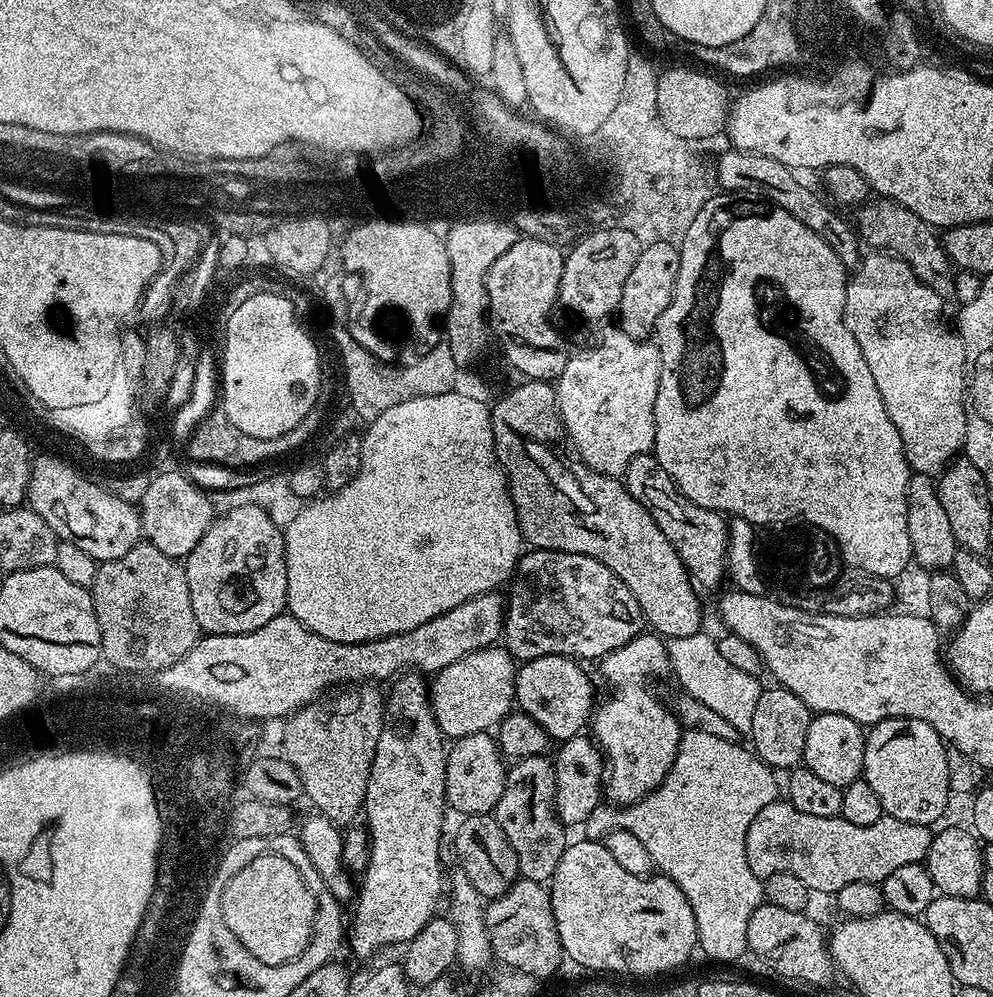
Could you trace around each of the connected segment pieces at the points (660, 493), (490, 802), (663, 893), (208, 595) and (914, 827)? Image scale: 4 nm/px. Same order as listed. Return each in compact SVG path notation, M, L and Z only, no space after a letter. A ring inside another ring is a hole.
M652 452L638 454L626 466L622 483L628 493L658 522L658 530L670 538L670 546L678 550L678 558L688 567L688 574L701 589L716 588L726 580L728 572L728 520L721 513L710 510L706 506L698 506L690 502L680 493L680 488L675 480L662 470L658 458Z
M479 732L464 736L461 740L451 741L446 758L446 794L447 807L465 816L486 816L495 813L498 798L506 786L508 768L506 757L500 753L500 746L495 735Z
M578 839L569 843L568 849L562 854L562 862L558 862L558 870L554 870L550 881L550 891L552 894L552 909L554 910L554 922L558 926L558 938L564 947L565 957L569 961L581 964L584 968L593 968L596 972L621 972L624 976L656 976L659 972L672 972L675 968L680 968L688 960L688 955L697 951L696 943L696 923L694 922L694 910L682 894L682 890L669 877L663 874L649 874L646 876L635 876L630 874L630 870L622 870L618 862L610 854L610 850L604 847L600 840Z
M253 504L238 506L230 511L217 515L202 534L197 545L187 554L183 561L186 582L190 586L190 606L194 606L194 618L198 618L201 629L213 636L233 636L234 634L246 634L258 630L258 626L266 626L270 618L281 615L288 603L288 591L286 590L286 558L284 557L284 534L283 531L269 518L266 510L262 510Z
M778 798L773 804L762 806L762 810L758 810L758 818L750 824L746 834L746 856L750 870L754 870L756 876L763 878L775 872L794 874L802 878L813 893L835 894L842 890L842 886L850 886L850 882L880 884L901 866L927 861L933 835L933 829L927 824L902 822L893 816L884 815L874 822L874 826L854 826L854 822L846 822L841 816L814 818L814 814L802 814L802 810L789 804L787 799Z

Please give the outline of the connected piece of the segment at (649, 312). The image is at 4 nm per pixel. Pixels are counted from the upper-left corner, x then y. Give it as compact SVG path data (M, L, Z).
M655 243L641 247L638 262L634 262L634 270L630 270L630 278L626 278L626 286L622 286L622 302L618 309L618 317L620 316L619 327L623 332L630 334L635 340L648 340L655 333L656 323L662 310L666 310L666 306L670 306L670 298L676 285L679 265L680 250L677 245Z

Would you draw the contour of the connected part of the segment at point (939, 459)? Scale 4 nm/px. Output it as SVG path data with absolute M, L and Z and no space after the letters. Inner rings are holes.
M872 250L855 265L854 271L856 273L853 276L851 273L846 280L846 330L854 334L854 342L858 342L858 350L862 350L866 366L870 366L870 374L874 374L874 382L878 382L878 394L882 394L886 414L890 414L890 422L894 422L902 438L909 469L933 478L939 477L957 459L966 438L964 398L968 363L964 339L950 324L948 329L947 322L943 320L945 301L934 289L921 282L904 260Z

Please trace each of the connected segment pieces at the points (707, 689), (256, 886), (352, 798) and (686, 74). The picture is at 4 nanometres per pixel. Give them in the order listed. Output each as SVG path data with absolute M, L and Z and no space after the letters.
M701 630L692 635L686 635L680 638L670 638L667 641L669 667L678 676L681 684L684 686L683 691L696 700L706 705L708 709L714 710L716 714L721 714L728 722L742 734L751 733L755 707L758 706L758 698L762 691L761 681L744 670L735 668L718 650L717 639L714 636L706 634L707 631Z
M265 847L247 856L223 882L214 903L222 906L224 931L234 934L262 966L294 962L310 946L318 898L314 890L302 886L298 866L284 852Z
M368 682L341 687L331 693L333 696L329 700L317 698L303 708L297 709L291 714L292 724L288 725L288 762L298 770L304 787L303 795L312 799L312 804L316 807L313 809L319 815L335 820L340 826L355 821L357 819L355 816L359 817L364 807L366 782L370 782L374 750L378 750L380 728L384 725L385 697L376 688L379 687Z
M668 66L668 76L664 76L664 84L660 84L660 112L664 112L664 120L668 120L672 134L700 142L725 131L730 115L730 96L728 100L727 90L714 77L696 68Z

